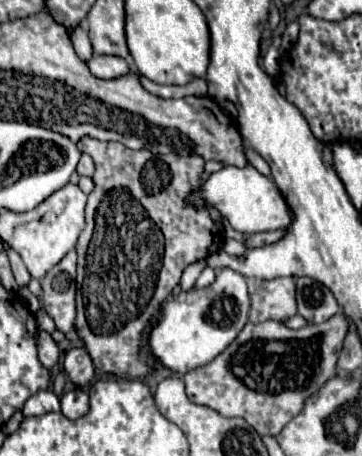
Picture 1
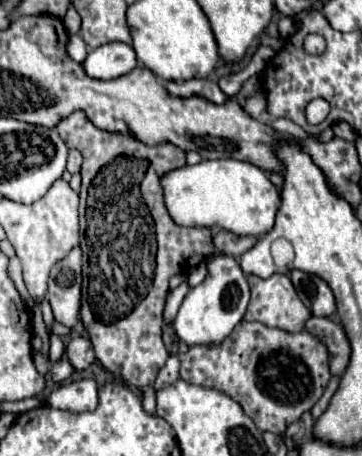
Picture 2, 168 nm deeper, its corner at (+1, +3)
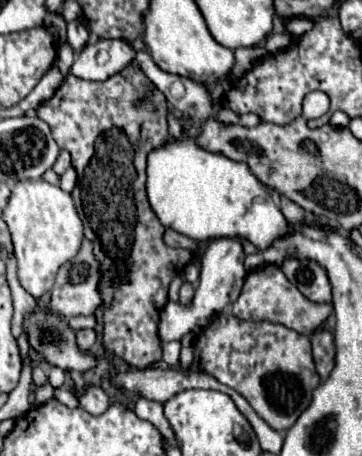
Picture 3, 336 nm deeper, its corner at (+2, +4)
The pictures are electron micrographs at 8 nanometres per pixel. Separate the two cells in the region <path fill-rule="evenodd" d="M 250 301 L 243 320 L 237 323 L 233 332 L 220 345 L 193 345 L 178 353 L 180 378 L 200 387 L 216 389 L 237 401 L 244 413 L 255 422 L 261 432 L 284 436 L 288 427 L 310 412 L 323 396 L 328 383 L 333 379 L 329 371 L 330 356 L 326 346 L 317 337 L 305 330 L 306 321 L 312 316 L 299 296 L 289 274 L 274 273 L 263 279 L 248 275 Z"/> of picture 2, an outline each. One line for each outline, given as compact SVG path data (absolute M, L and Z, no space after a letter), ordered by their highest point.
M274 273L266 279L248 275L248 285L250 287L250 301L243 320L263 323L268 327L275 327L290 333L305 330L306 321L309 320L312 313L305 308L303 301L297 296L289 274Z
M242 320L220 345L193 345L178 353L180 378L216 389L237 401L261 432L284 436L288 427L310 412L333 379L326 346L307 330L290 333Z

